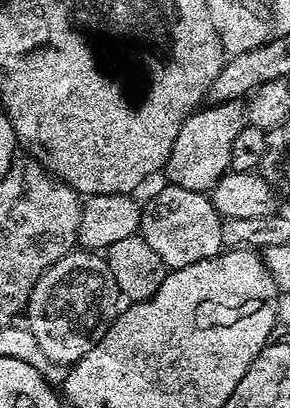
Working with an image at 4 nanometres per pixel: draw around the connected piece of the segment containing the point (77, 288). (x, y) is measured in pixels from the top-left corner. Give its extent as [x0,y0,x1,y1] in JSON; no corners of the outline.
[23,251,121,367]

